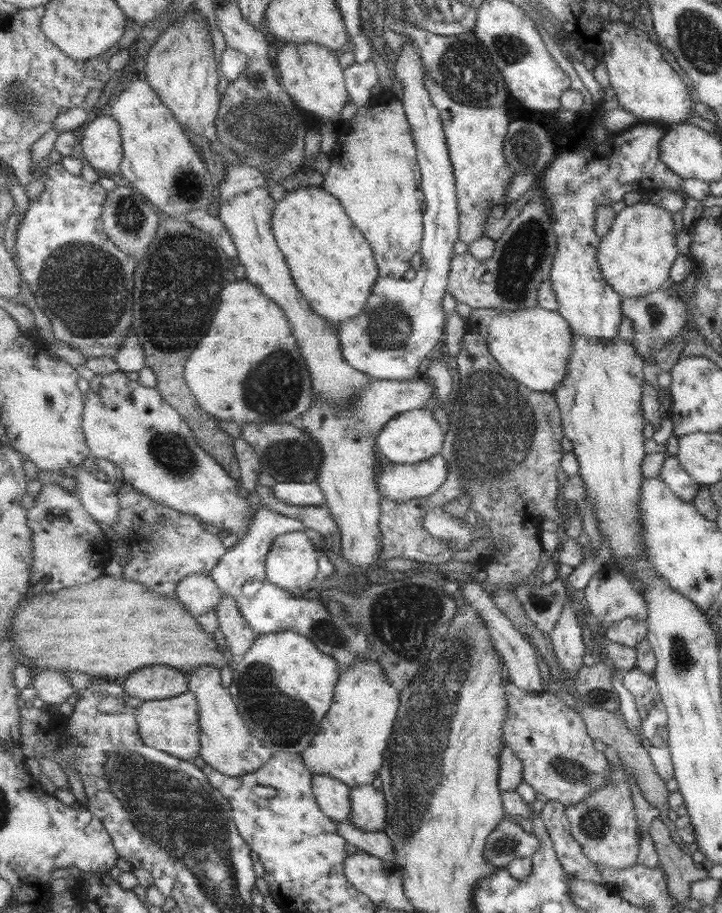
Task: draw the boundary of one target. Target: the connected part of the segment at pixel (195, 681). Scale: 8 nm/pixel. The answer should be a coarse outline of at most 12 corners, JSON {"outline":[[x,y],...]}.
{"outline":[[222,665],[190,672],[201,756],[246,776],[274,758],[245,722]]}

